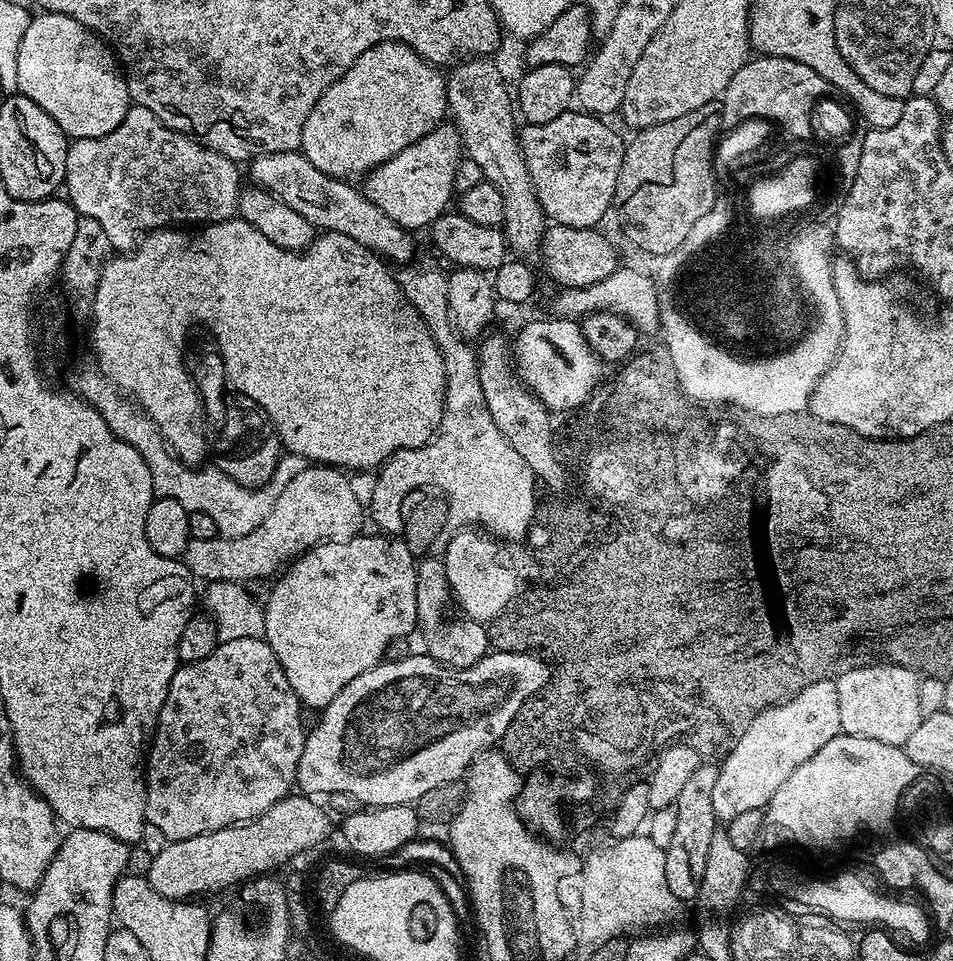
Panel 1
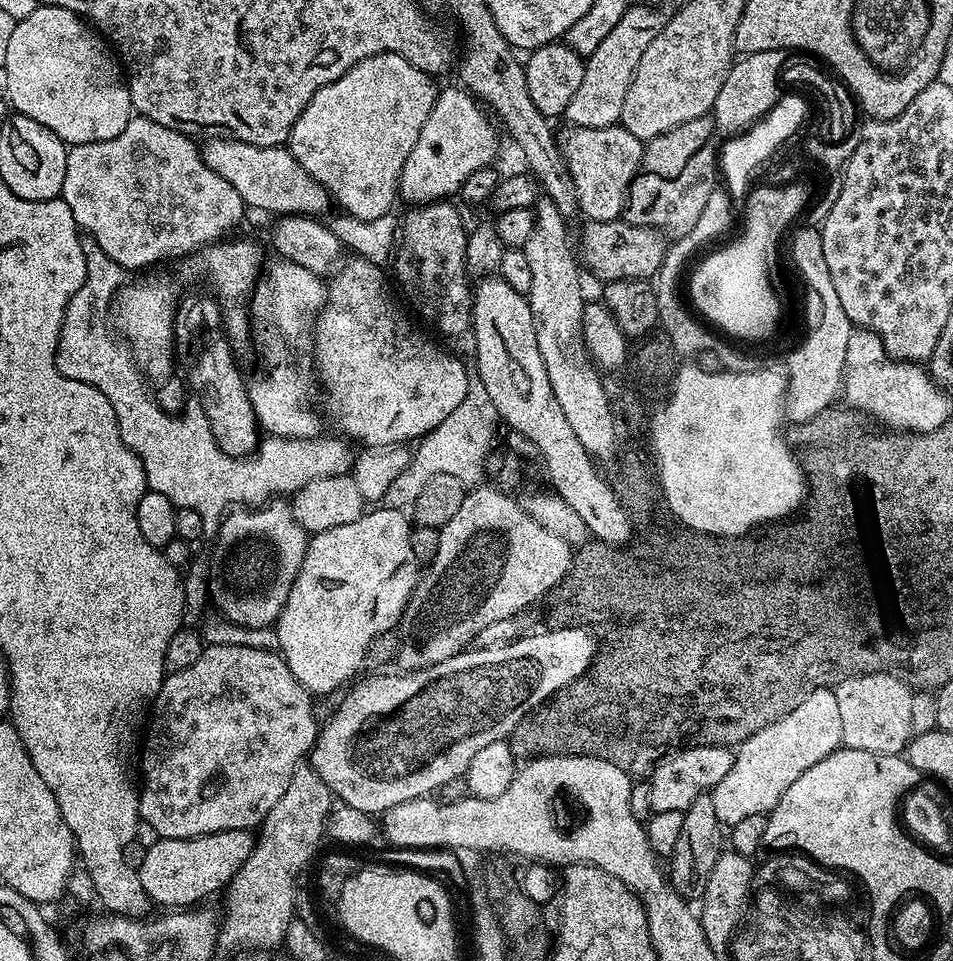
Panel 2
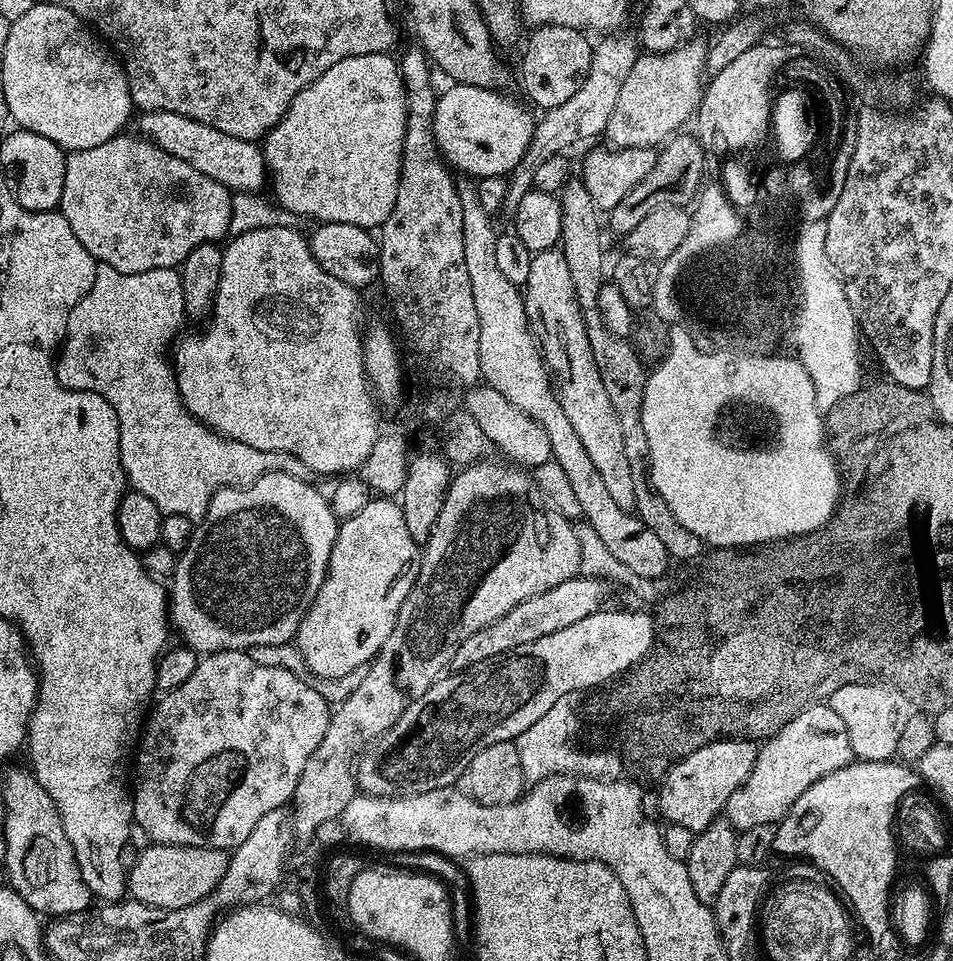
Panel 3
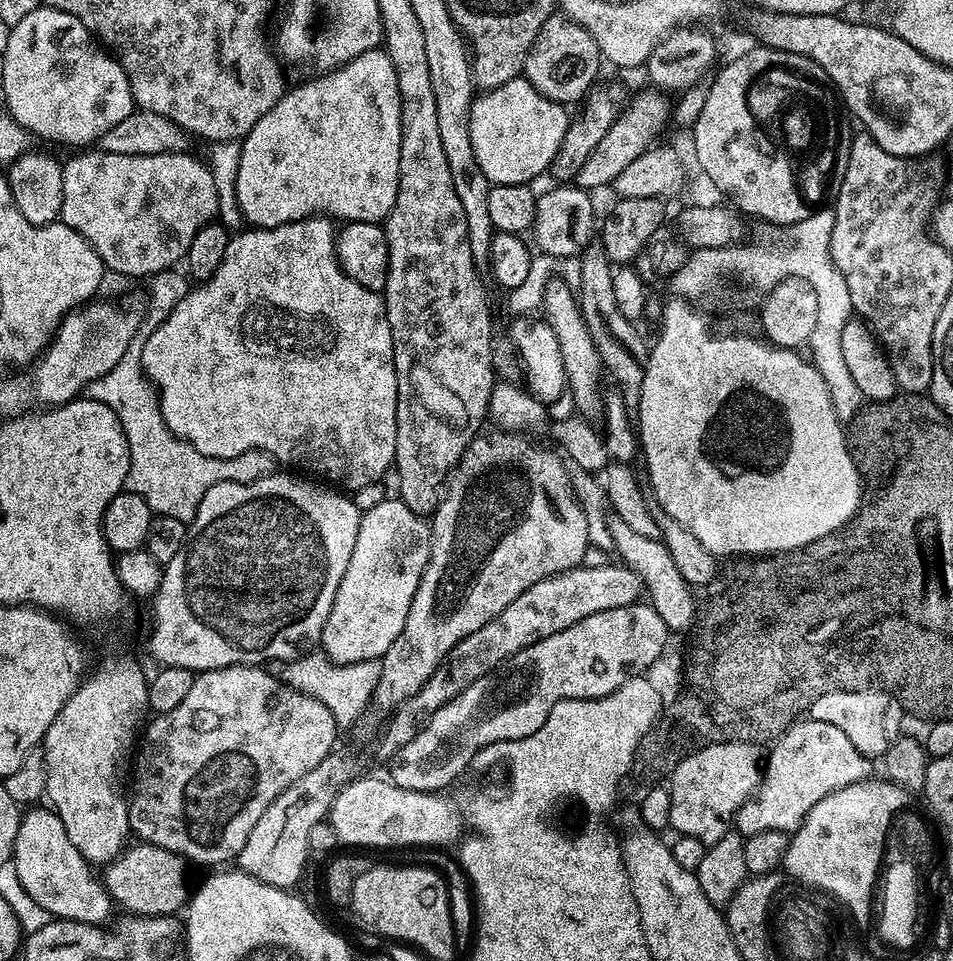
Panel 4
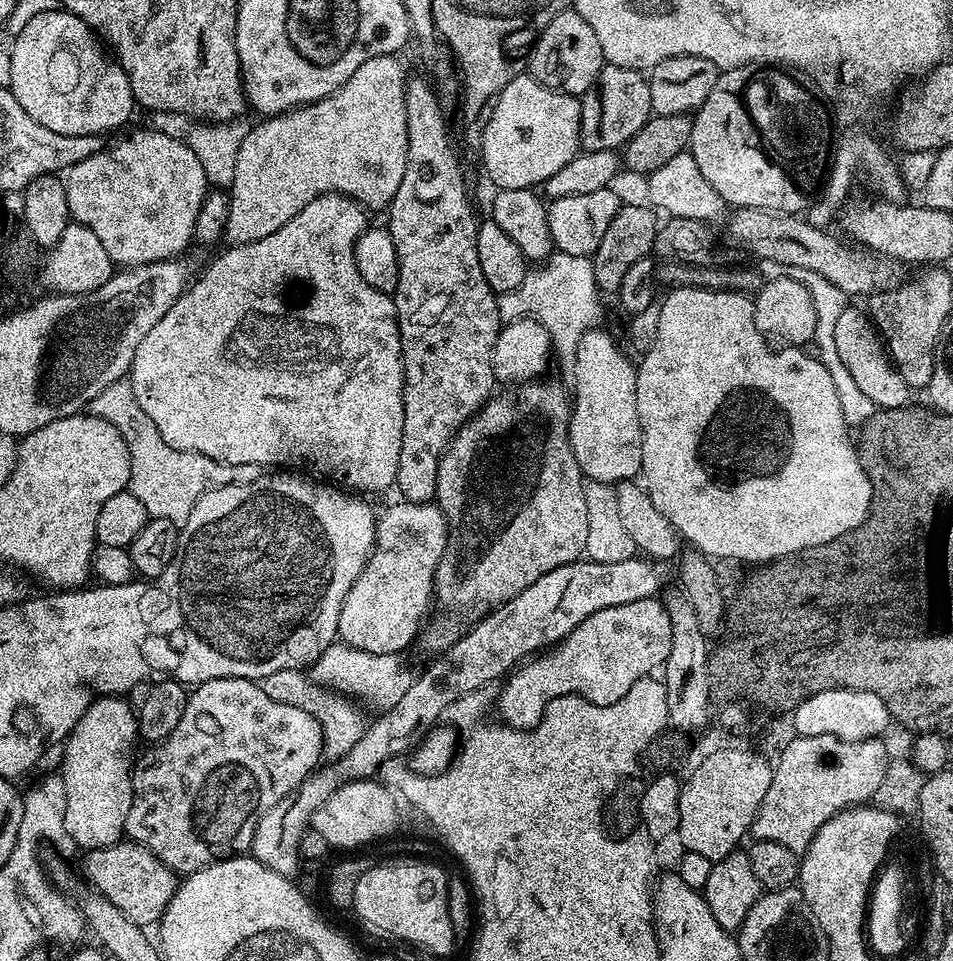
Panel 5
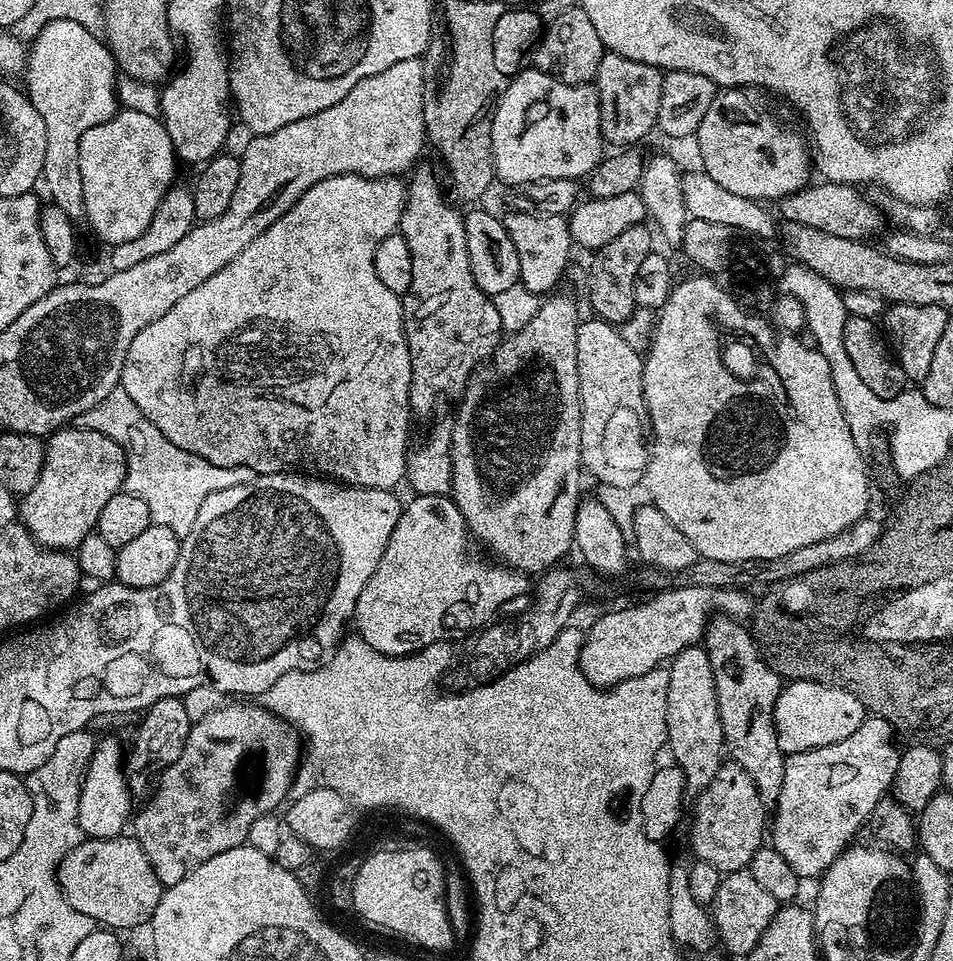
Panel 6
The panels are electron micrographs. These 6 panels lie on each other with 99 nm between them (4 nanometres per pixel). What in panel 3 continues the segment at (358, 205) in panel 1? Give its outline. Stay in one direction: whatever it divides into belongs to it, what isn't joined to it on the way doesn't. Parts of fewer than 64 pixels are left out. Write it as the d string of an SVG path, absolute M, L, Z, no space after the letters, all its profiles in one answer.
M143 111L139 116L136 123L145 139L157 144L164 152L182 159L182 162L189 163L194 170L213 178L229 191L257 193L263 185L267 185L268 171L263 149L255 141L234 138L222 130L188 119L185 115L174 114L173 111Z

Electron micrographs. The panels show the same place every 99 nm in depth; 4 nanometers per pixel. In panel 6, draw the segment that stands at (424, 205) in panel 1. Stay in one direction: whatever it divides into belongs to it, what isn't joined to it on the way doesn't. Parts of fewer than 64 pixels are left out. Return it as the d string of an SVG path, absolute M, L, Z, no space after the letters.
M534 66L525 67L506 86L496 101L491 118L492 157L496 176L504 179L508 186L519 186L549 180L566 178L577 181L595 170L606 152L604 135L600 129L600 103L595 87L587 84L567 84L550 74L540 72Z

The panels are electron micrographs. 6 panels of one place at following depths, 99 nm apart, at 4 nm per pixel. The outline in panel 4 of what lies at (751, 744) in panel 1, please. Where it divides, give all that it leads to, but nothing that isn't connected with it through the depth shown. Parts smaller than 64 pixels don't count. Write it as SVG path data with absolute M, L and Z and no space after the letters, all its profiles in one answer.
M801 718L790 725L771 748L772 753L767 753L762 768L759 787L738 809L735 817L735 831L745 838L762 834L762 830L791 834L804 821L806 814L810 814L815 804L822 802L822 798L834 790L857 784L873 775L873 761L863 756L854 742L842 734L842 730L830 726L828 722Z

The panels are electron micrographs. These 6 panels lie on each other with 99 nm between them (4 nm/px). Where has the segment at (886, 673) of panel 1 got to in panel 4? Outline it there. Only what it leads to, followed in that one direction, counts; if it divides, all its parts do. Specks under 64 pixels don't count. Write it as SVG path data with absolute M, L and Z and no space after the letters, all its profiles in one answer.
M831 692L822 694L808 708L807 715L818 722L828 722L836 726L854 742L854 746L863 756L883 757L884 751L901 735L900 723L906 720L906 713L899 702L885 692Z

